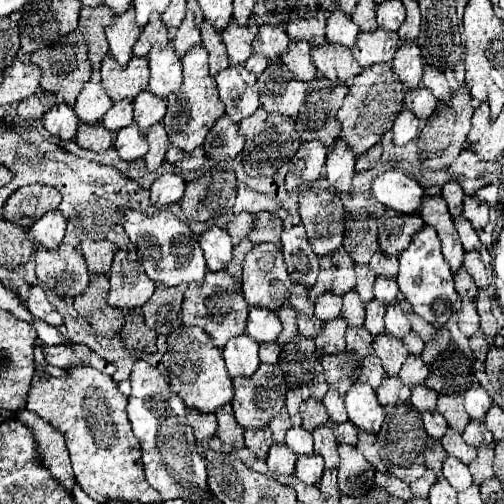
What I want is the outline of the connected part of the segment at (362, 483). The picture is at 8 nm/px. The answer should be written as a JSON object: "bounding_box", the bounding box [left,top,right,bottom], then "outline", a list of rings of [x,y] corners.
{"bounding_box":[338,444,376,498],"outline":[[[338,444],[340,464],[338,464],[338,486],[342,494],[362,498],[374,486],[376,468],[358,452],[356,446]]]}

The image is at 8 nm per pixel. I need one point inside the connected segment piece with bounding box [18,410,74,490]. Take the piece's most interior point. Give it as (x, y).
(51, 445)

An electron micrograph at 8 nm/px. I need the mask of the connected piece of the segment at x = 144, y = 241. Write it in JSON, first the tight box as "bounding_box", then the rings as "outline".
{"bounding_box":[124,208,206,286],"outline":[[[126,208],[124,216],[124,230],[130,236],[132,244],[136,246],[146,274],[160,284],[166,286],[178,286],[182,282],[202,282],[202,276],[206,274],[206,260],[202,254],[202,248],[198,244],[196,234],[190,230],[186,222],[182,222],[178,216],[174,216],[168,210],[162,210],[158,214],[144,214],[144,212],[134,212]]]}

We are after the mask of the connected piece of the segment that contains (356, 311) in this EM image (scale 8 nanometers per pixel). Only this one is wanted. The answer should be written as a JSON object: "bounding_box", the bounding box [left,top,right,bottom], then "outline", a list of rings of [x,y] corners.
{"bounding_box":[342,292,364,328],"outline":[[[348,292],[344,296],[344,304],[342,304],[342,316],[348,320],[350,328],[362,328],[362,320],[364,320],[364,304],[360,300],[360,296],[356,292]]]}

